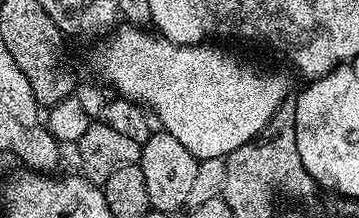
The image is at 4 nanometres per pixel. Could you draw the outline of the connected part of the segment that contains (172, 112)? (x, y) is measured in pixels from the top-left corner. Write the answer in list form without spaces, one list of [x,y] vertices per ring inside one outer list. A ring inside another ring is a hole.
[[[120,24],[115,27],[100,43],[96,51],[92,54],[92,66],[100,73],[100,78],[104,82],[109,82],[113,86],[115,93],[121,98],[126,98],[137,107],[152,109],[151,117],[161,122],[163,133],[174,136],[183,144],[197,160],[206,158],[227,158],[230,152],[234,152],[234,148],[238,148],[242,144],[246,144],[258,132],[262,132],[262,128],[266,128],[266,124],[274,116],[274,112],[289,97],[288,82],[280,74],[259,74],[252,66],[243,66],[238,59],[232,54],[227,54],[224,50],[219,50],[216,44],[201,44],[199,46],[179,46],[170,40],[161,38],[155,32],[149,32],[147,29],[134,26],[131,24]]]

